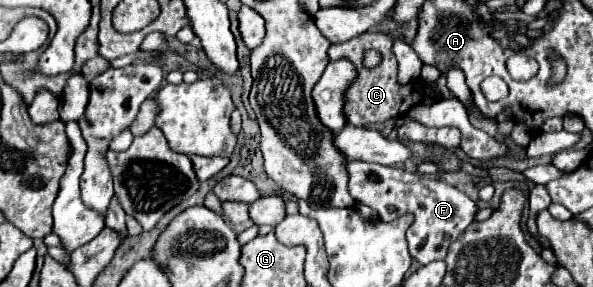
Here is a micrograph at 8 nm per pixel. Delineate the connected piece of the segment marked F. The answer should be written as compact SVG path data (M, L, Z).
M347 161L345 169L349 173L349 193L357 205L371 207L379 221L393 221L403 213L413 213L415 221L407 231L407 245L413 259L427 265L437 259L445 259L449 245L475 221L479 211L477 203L471 201L459 189L447 185L441 179L423 177L401 167L387 167L363 161Z

